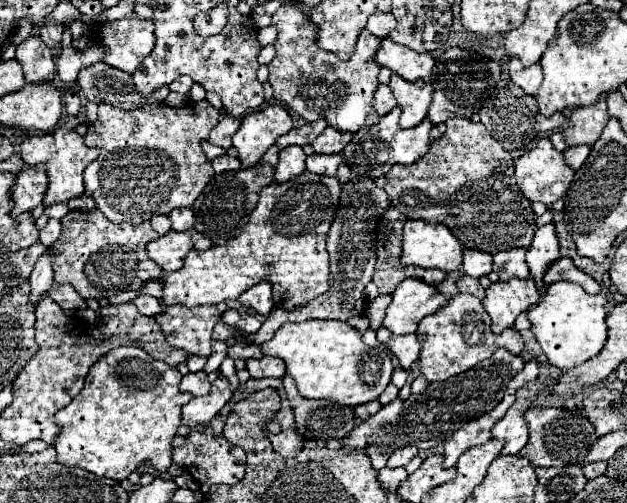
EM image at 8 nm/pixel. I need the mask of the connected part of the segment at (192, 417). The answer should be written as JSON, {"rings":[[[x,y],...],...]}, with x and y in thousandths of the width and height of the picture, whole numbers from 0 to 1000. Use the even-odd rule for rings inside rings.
{"rings":[[[360,750],[344,753],[338,761],[338,777],[329,789],[309,789],[290,809],[290,841],[300,849],[313,849],[319,841],[338,837],[351,813],[367,797],[370,773]]]}

